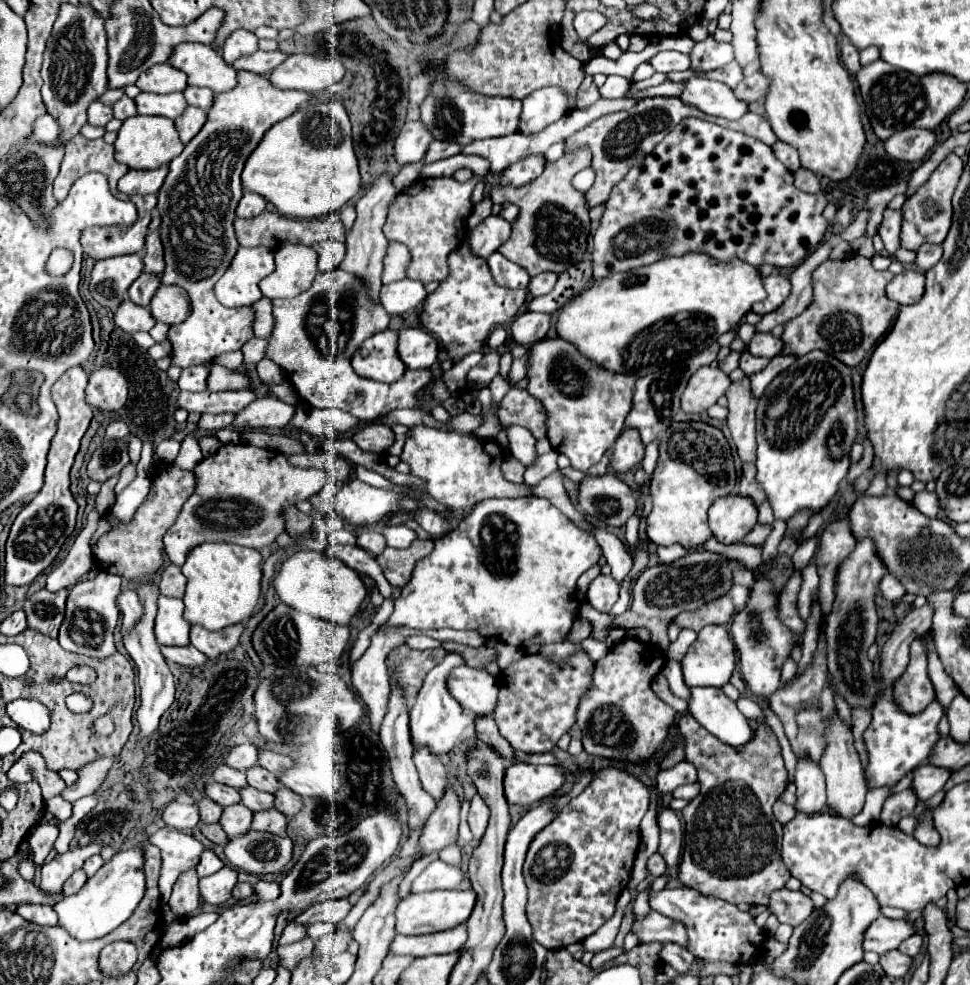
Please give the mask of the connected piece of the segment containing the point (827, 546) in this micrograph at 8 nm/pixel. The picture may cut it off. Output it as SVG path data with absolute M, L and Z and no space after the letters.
M839 518L839 520L827 524L827 528L821 534L815 562L817 562L819 576L821 576L819 600L821 600L821 608L823 608L823 620L827 620L827 614L831 612L833 598L835 598L835 570L849 556L849 552L855 548L855 544L857 544L857 540L849 528L847 518Z

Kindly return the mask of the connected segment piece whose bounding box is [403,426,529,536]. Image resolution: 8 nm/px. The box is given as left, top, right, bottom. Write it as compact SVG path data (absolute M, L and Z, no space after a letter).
M413 426L409 428L405 448L403 448L403 462L411 466L411 474L421 476L427 480L427 484L419 490L429 492L435 500L447 504L451 508L452 517L445 520L441 514L421 506L417 510L411 510L413 518L421 524L421 528L433 536L441 536L445 532L451 532L459 526L459 520L463 520L471 508L485 500L485 498L513 498L513 496L527 496L525 484L511 484L503 480L501 462L503 462L503 450L493 440L479 440L469 436L459 436L455 432L437 430L437 428L423 428Z

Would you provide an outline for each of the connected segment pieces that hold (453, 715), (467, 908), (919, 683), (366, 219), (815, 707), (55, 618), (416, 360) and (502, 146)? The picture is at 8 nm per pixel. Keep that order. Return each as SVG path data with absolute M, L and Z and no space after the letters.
M449 652L443 658L443 662L439 666L435 666L427 674L427 678L423 680L423 686L421 686L419 694L417 694L417 702L415 702L413 710L411 710L411 736L413 736L413 744L415 746L423 746L425 744L425 746L429 746L439 756L449 752L455 744L459 744L463 730L471 722L471 718L463 714L459 702L449 694L447 684L445 684L445 680L447 680L449 672L453 670L453 666L461 666L461 664L465 664L463 658L459 654Z
M435 890L435 892L421 892L409 894L397 906L397 932L401 934L433 934L455 928L465 924L475 908L477 894L473 890Z
M921 638L911 642L911 660L907 670L893 684L895 688L895 704L899 704L901 712L919 714L935 700L935 690L927 674L927 656Z
M381 174L373 186L367 190L365 196L361 196L355 204L357 208L357 220L355 220L355 226L353 230L347 234L347 256L341 264L341 268L345 272L351 272L355 276L359 276L359 280L365 282L365 288L373 300L373 304L379 304L379 288L383 286L381 284L381 272L383 272L383 256L385 256L385 250L387 250L387 238L383 236L383 224L385 224L385 218L387 218L387 210L391 206L391 202L395 200L397 196L397 188L393 186L393 176L391 174Z
M819 636L819 646L815 652L815 658L811 662L811 666L805 670L805 674L793 682L787 684L785 688L779 688L779 692L775 692L775 696L771 696L769 706L777 712L777 716L783 722L785 734L791 742L793 752L799 754L807 754L813 760L819 760L823 754L823 730L825 730L825 722L823 716L831 710L835 710L835 702L833 702L833 692L831 686L827 682L827 662L825 662L825 636Z
M43 588L37 590L33 596L29 596L23 604L29 628L49 638L57 638L59 626L65 616L65 600L67 600L67 590L49 592Z
M407 328L399 334L399 356L411 370L431 368L439 358L439 342L429 332Z
M621 98L621 100L599 100L597 104L589 106L589 108L583 108L583 110L571 110L567 112L567 116L563 116L563 120L557 120L553 124L549 124L547 128L543 128L541 132L535 132L535 134L521 134L521 132L515 132L511 136L501 136L501 138L491 138L491 140L477 140L475 144L467 144L463 148L465 154L479 154L483 158L487 158L491 162L491 172L493 174L499 174L503 170L507 170L511 164L515 164L517 160L525 158L525 156L535 156L535 154L545 154L547 148L559 140L565 140L569 138L573 132L581 130L583 126L587 126L591 120L603 116L603 114L609 114L609 112L619 112L619 110L629 110L637 100L631 100L631 98Z

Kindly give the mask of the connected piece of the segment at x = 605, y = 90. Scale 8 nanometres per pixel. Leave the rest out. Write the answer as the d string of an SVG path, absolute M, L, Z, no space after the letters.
M609 75L607 76L605 84L599 88L599 94L601 94L601 98L605 99L624 97L629 87L630 84L625 78Z

